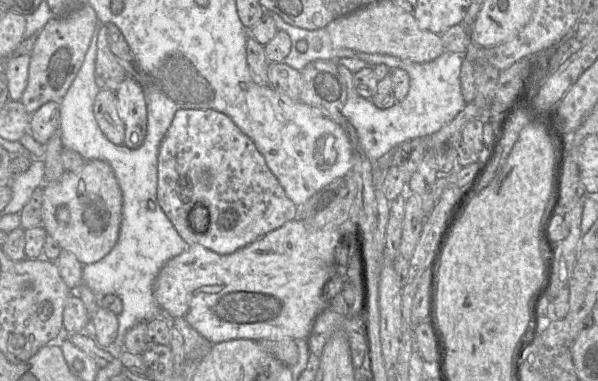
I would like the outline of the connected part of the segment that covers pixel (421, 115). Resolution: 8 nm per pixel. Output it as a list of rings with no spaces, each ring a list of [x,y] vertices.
[[[445,51],[438,58],[426,63],[405,61],[386,54],[346,55],[365,61],[370,66],[384,64],[390,69],[400,68],[406,71],[410,78],[407,96],[388,109],[379,109],[371,100],[361,96],[353,97],[348,94],[347,90],[347,100],[342,114],[355,127],[360,146],[372,162],[376,162],[391,149],[407,140],[429,137],[438,132],[451,122],[467,104],[463,99],[460,85],[460,70],[464,54]]]

